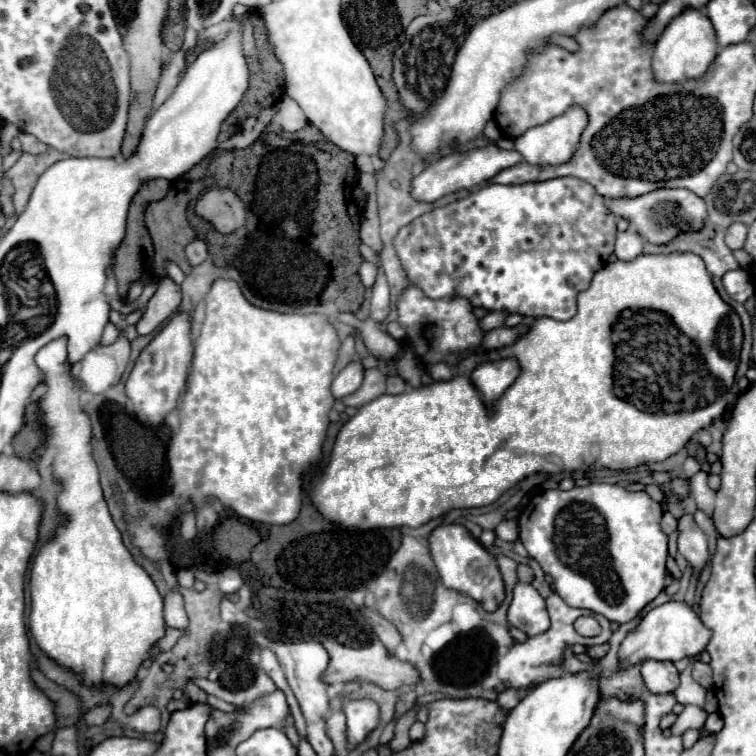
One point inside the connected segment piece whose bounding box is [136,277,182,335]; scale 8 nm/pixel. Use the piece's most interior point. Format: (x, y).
(167, 299)

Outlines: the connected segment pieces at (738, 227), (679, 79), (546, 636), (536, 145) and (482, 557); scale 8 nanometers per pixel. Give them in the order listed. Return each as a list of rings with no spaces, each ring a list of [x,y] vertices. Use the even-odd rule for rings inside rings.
[[[732,223],[732,227],[728,227],[728,231],[726,231],[726,245],[730,249],[742,249],[746,235],[748,235],[748,225]]]
[[[686,9],[660,35],[652,51],[652,73],[660,83],[684,83],[704,75],[716,57],[716,35],[710,19],[700,9]]]
[[[552,593],[548,599],[546,599],[546,607],[548,607],[548,613],[550,613],[550,619],[552,619],[552,627],[542,633],[542,635],[536,635],[536,637],[530,637],[526,643],[514,643],[510,647],[510,651],[498,661],[498,675],[500,679],[510,685],[510,687],[530,687],[530,685],[536,685],[540,681],[544,681],[546,677],[558,677],[560,675],[560,661],[562,661],[562,651],[564,647],[568,645],[574,645],[574,643],[584,643],[584,645],[602,645],[610,639],[612,631],[610,631],[610,621],[598,613],[592,613],[588,609],[574,609],[574,607],[568,607],[556,593]],[[580,615],[590,615],[594,617],[600,627],[602,627],[602,633],[598,637],[582,637],[574,631],[574,621],[580,617]]]
[[[568,107],[568,111],[564,111],[564,115],[558,115],[558,117],[550,119],[548,123],[532,127],[526,133],[522,133],[516,139],[516,151],[522,153],[524,161],[530,163],[530,165],[560,165],[560,163],[566,163],[574,155],[574,151],[580,143],[580,135],[582,135],[586,125],[588,125],[588,113],[584,111],[584,107]]]
[[[442,525],[434,529],[430,537],[430,551],[444,587],[472,597],[488,613],[496,611],[502,605],[502,601],[506,599],[506,589],[504,589],[502,575],[498,571],[498,565],[494,561],[494,555],[486,551],[474,537],[470,537],[466,527]]]

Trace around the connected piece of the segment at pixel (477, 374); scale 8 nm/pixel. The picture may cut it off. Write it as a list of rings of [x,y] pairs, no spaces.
[[[500,359],[500,361],[486,361],[476,367],[472,373],[472,381],[476,389],[482,393],[486,403],[496,401],[518,377],[518,363],[516,359]]]

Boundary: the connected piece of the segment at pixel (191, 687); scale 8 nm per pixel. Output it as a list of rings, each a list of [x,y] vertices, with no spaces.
[[[188,681],[186,685],[184,685],[184,689],[182,689],[188,697],[190,697],[190,701],[196,701],[196,703],[206,703],[206,695],[204,695],[204,691],[194,683],[194,681]]]

